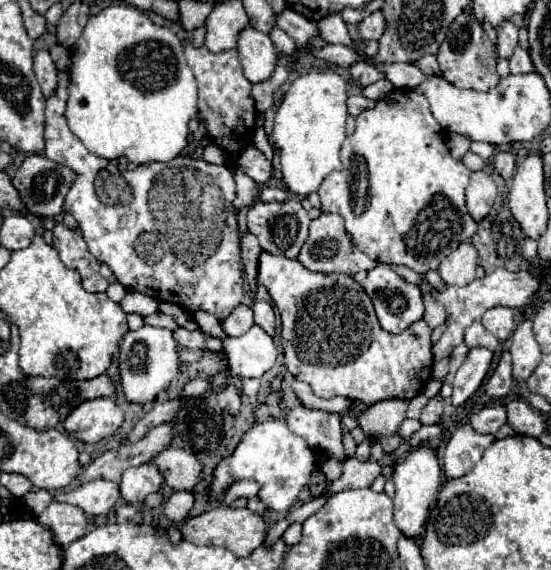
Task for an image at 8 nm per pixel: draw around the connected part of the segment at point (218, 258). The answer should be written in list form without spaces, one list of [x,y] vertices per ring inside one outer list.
[[[57,71],[57,75],[59,75],[57,89],[47,99],[47,109],[45,109],[45,117],[47,117],[47,123],[45,123],[45,153],[49,155],[51,161],[65,163],[65,165],[69,165],[77,173],[77,179],[75,179],[73,187],[67,193],[67,207],[65,207],[65,211],[75,217],[75,221],[79,223],[81,233],[85,233],[83,237],[85,237],[85,241],[89,245],[91,255],[97,257],[101,263],[107,263],[109,269],[113,271],[113,275],[117,277],[117,281],[125,289],[129,289],[129,291],[137,291],[137,293],[149,295],[149,297],[159,299],[159,301],[171,301],[171,303],[177,303],[177,305],[185,305],[185,309],[189,309],[191,313],[197,311],[197,309],[205,309],[205,311],[213,313],[217,319],[225,319],[241,303],[241,297],[243,297],[243,271],[241,271],[243,265],[241,265],[241,247],[239,247],[241,235],[237,231],[237,215],[235,215],[235,209],[231,205],[231,201],[235,197],[233,173],[225,165],[207,165],[203,159],[197,159],[195,161],[191,157],[177,157],[177,159],[173,159],[169,163],[152,162],[140,165],[132,171],[125,170],[121,173],[111,161],[89,153],[85,149],[85,145],[69,131],[67,121],[65,121],[65,115],[63,115],[65,101],[67,101],[67,71]]]

